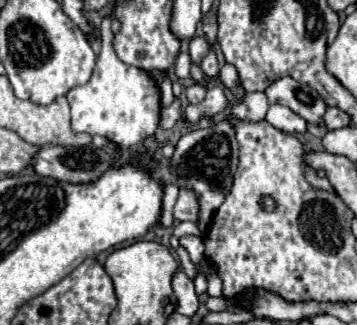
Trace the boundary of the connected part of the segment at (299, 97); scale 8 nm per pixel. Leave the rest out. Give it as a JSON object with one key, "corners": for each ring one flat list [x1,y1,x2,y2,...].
{"corners":[[280,77,272,85,268,85,268,89,264,93,266,93,270,105,272,103,286,105,288,109,292,109,296,115,300,115,308,123,314,123,314,125,322,123,326,103,308,85,298,83,292,77]]}

